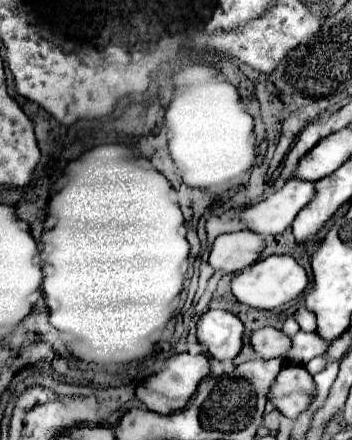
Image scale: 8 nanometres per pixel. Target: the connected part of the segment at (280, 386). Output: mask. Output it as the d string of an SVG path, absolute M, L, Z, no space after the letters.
M283 366L269 390L269 402L287 418L303 412L313 396L315 384L303 366Z

